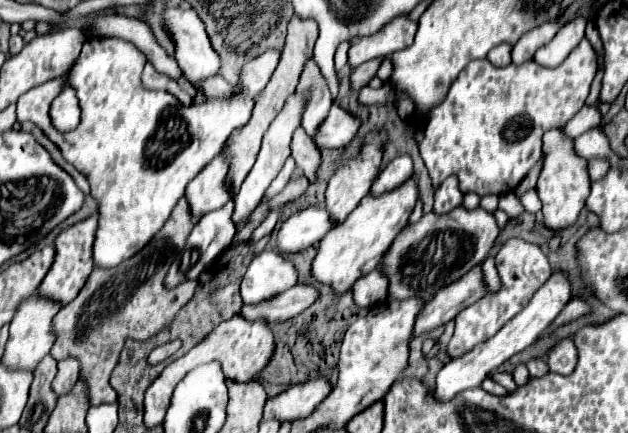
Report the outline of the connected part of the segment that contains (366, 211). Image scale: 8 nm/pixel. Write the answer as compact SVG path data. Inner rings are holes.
M410 177L402 185L382 195L366 195L360 205L346 217L346 221L338 223L330 233L322 239L318 255L312 263L312 273L320 283L332 285L336 295L352 289L354 281L366 273L370 273L382 261L386 249L392 245L394 237L406 227L408 217L418 201L418 181Z

